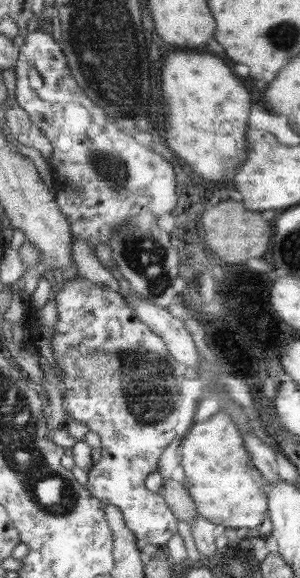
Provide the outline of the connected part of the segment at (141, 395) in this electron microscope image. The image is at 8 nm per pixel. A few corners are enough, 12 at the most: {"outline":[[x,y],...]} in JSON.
{"outline":[[119,291],[55,294],[71,419],[99,435],[86,488],[138,547],[177,534],[149,474],[193,416],[165,341]]}

